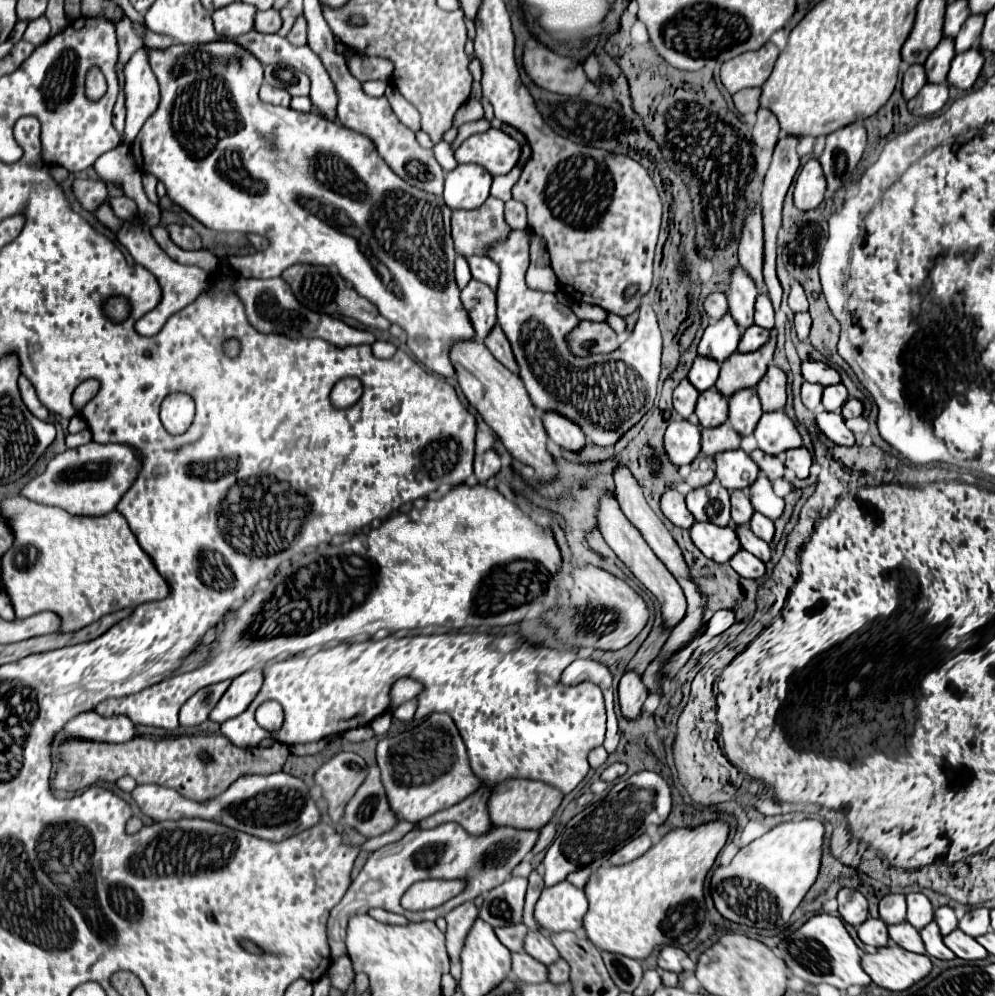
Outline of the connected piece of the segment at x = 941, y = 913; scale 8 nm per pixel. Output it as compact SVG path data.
M940 907L940 909L936 909L936 917L934 919L940 925L942 935L948 935L954 929L958 929L958 917L956 917L956 913L954 913L952 907Z

